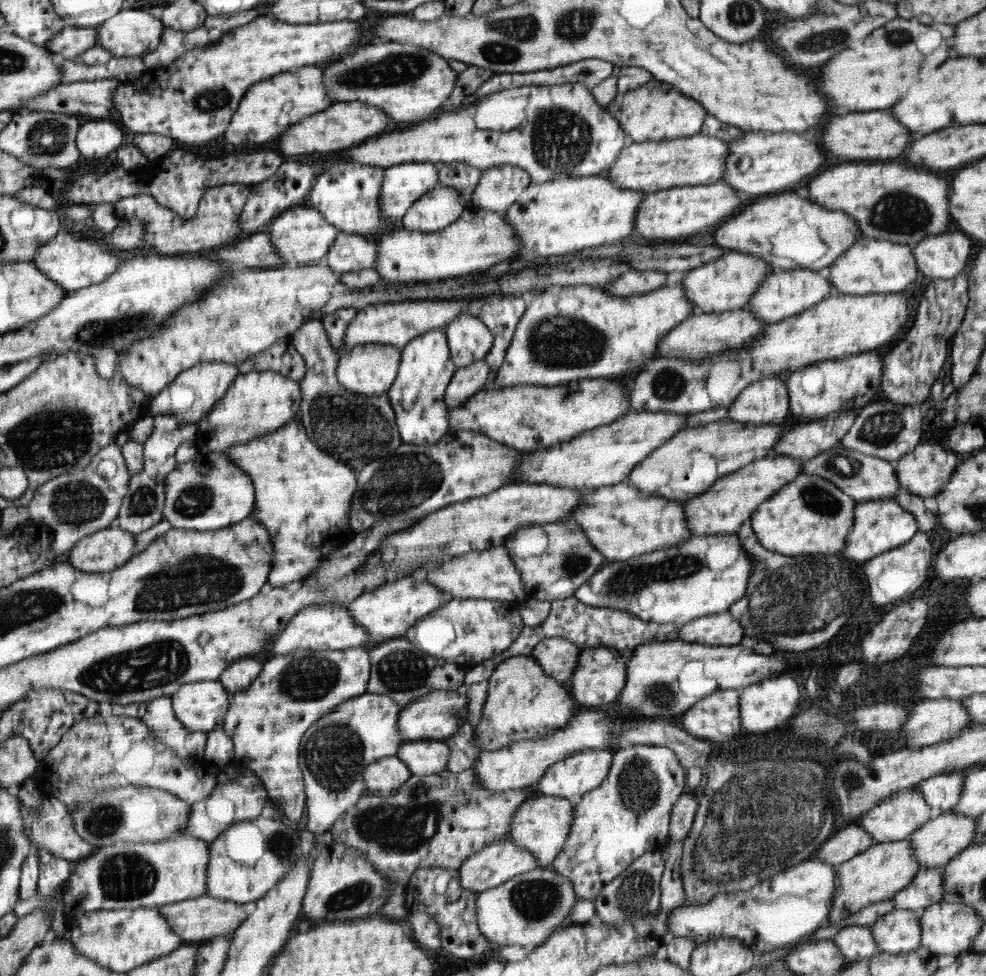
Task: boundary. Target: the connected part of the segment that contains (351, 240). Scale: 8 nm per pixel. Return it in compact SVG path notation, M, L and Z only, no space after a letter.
M339 232L328 255L328 267L336 273L374 269L379 248L373 239Z

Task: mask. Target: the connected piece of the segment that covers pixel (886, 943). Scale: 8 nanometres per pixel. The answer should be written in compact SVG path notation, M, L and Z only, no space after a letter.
M891 908L872 926L880 952L901 955L921 945L920 915L912 910Z

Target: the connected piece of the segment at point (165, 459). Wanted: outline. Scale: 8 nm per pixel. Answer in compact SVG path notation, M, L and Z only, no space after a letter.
M155 415L154 433L143 445L143 471L131 475L130 492L123 498L123 506L119 510L119 517L115 523L117 528L140 534L163 519L165 505L165 480L169 472L174 470L178 463L174 459L176 449L187 440L194 440L199 431L198 422L176 420L169 415Z

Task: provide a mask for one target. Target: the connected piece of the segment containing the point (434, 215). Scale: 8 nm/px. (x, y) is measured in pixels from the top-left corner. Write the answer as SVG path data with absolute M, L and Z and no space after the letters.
M441 182L420 197L403 218L403 228L422 233L446 229L463 214L464 198L454 187Z

